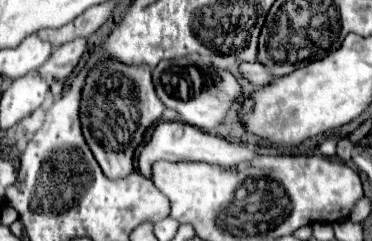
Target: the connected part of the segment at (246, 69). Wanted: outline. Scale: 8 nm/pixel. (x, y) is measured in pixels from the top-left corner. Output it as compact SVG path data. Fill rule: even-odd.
M242 62L238 66L240 74L252 84L252 86L264 86L272 80L272 76L268 74L268 70L260 64L260 62Z

